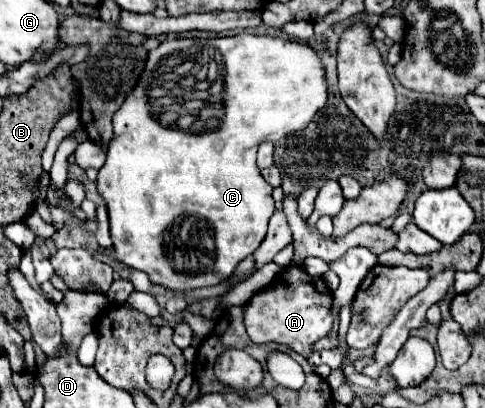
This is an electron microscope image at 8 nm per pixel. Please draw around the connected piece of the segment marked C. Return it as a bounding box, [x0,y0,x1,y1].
[97,33,325,291]

